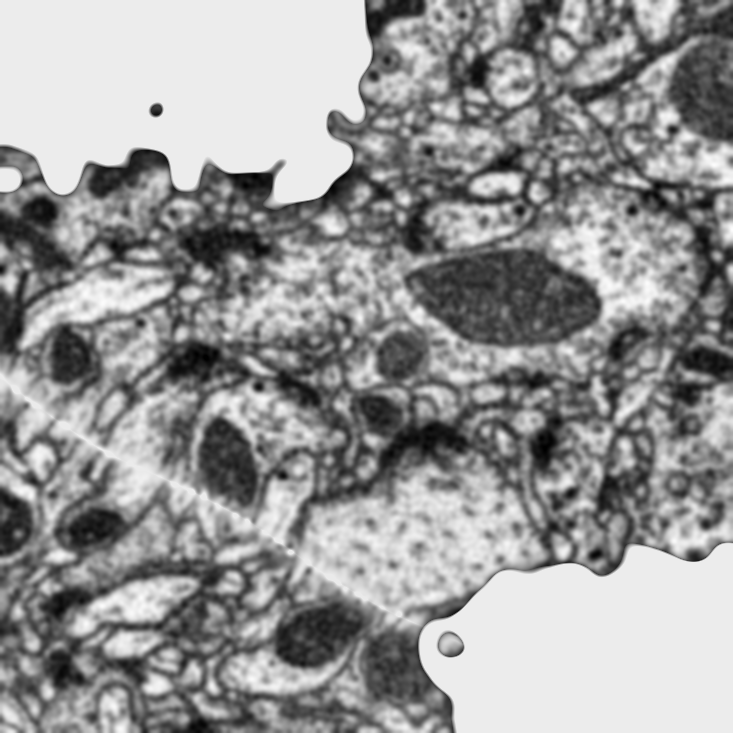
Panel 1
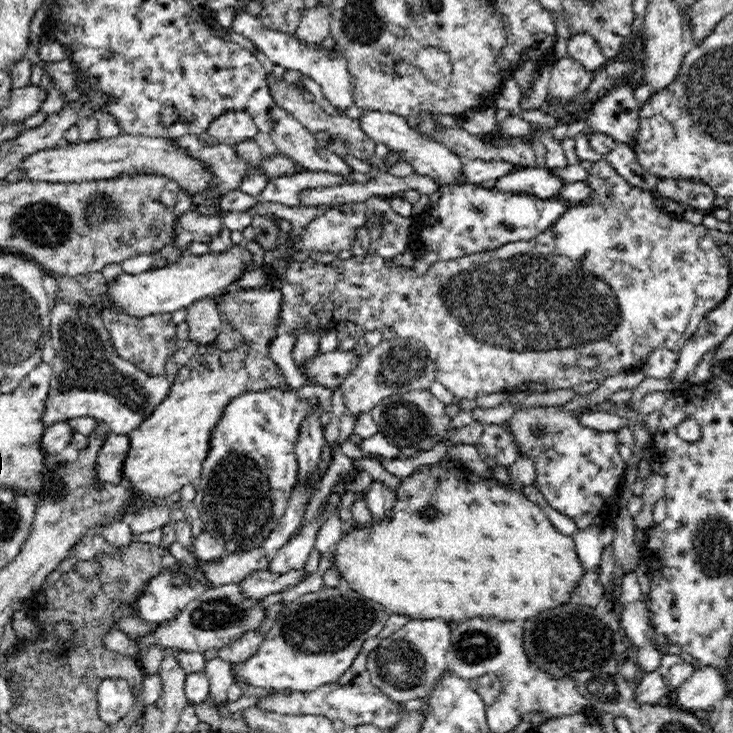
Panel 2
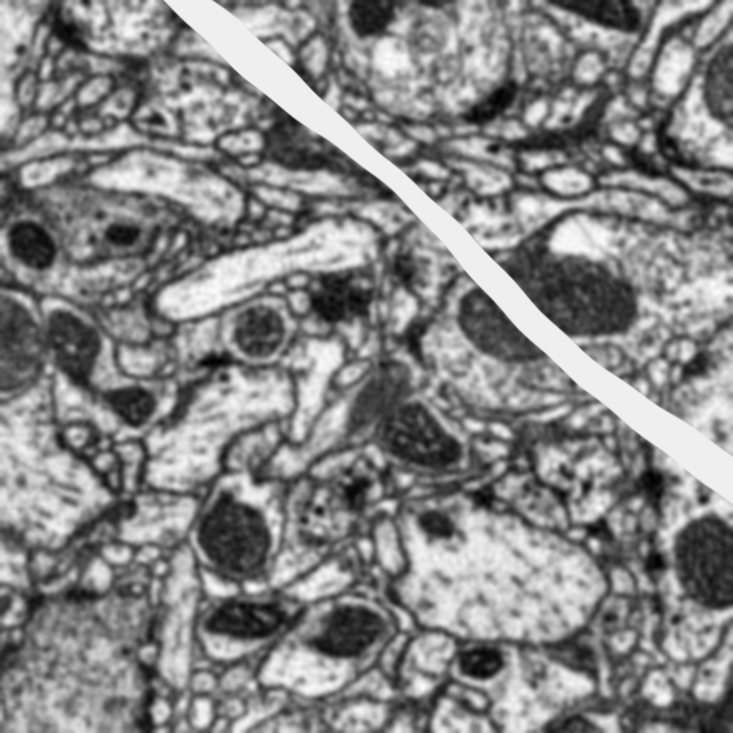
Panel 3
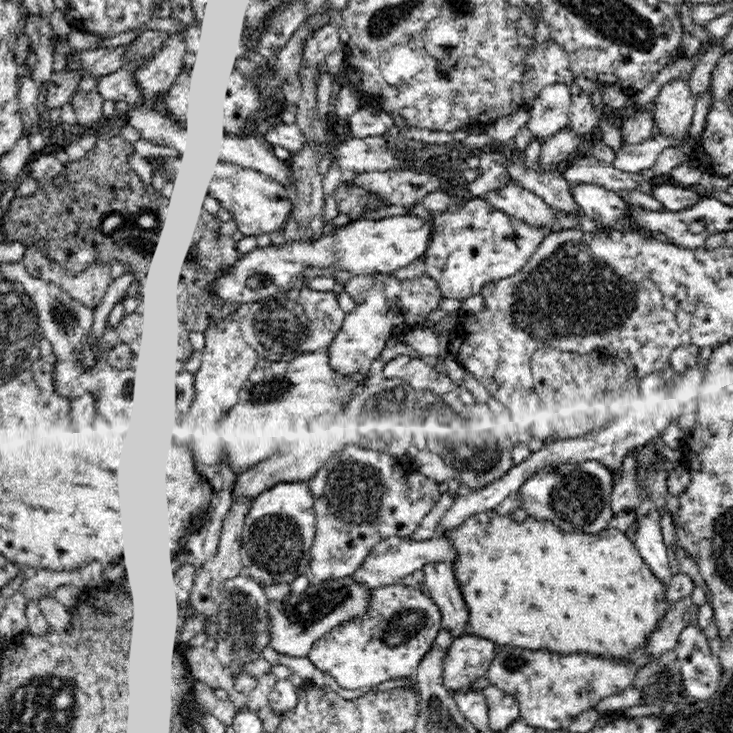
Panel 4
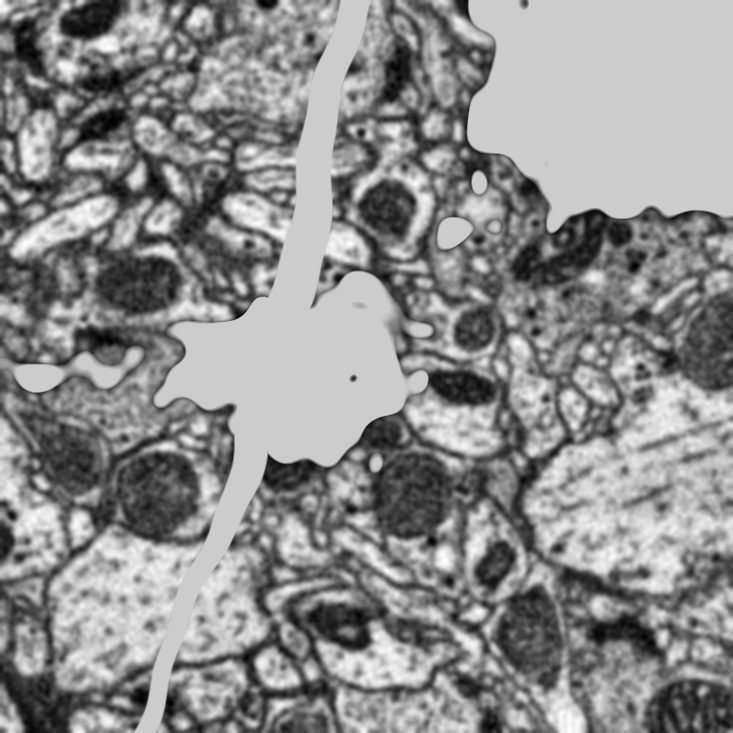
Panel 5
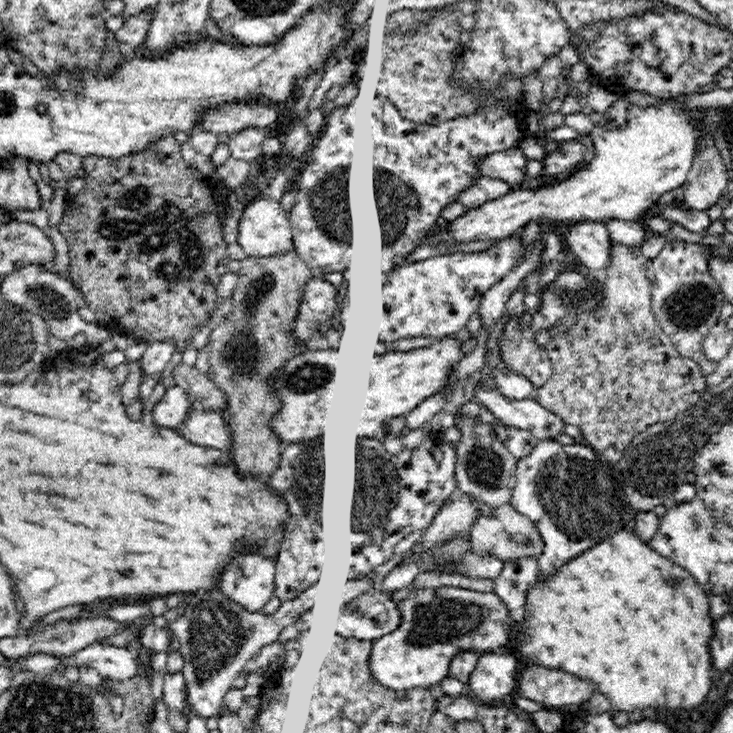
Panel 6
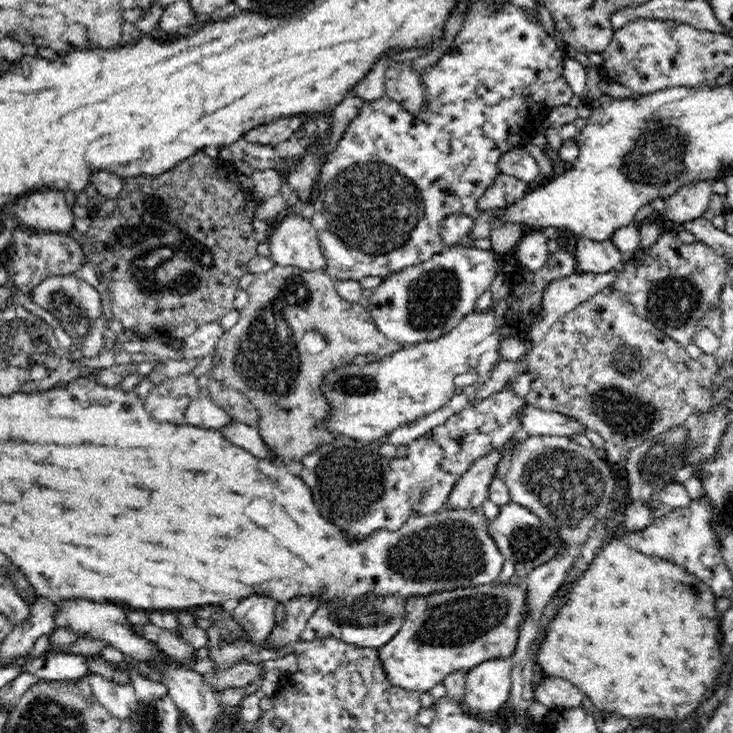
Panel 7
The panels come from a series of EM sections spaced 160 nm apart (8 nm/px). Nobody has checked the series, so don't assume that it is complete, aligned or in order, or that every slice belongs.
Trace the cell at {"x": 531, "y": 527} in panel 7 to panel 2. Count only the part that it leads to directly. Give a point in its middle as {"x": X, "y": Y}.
{"x": 259, "y": 585}

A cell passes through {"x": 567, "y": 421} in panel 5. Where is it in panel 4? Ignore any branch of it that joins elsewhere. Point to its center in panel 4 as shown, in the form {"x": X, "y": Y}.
{"x": 124, "y": 394}

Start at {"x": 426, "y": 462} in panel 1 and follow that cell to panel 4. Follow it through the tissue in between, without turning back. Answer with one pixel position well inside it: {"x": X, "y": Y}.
{"x": 528, "y": 585}

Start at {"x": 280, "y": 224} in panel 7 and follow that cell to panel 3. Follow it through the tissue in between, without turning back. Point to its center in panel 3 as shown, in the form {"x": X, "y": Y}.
{"x": 219, "y": 203}

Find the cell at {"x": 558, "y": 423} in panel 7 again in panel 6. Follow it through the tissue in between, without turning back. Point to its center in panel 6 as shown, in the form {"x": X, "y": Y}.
{"x": 528, "y": 415}

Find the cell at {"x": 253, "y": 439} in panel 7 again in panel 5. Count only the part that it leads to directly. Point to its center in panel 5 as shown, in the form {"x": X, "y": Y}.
{"x": 532, "y": 400}

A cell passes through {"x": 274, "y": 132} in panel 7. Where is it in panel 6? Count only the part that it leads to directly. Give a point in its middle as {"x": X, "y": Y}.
{"x": 225, "y": 120}

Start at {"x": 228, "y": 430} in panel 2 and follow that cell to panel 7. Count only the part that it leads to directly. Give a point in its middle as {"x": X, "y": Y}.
{"x": 254, "y": 615}

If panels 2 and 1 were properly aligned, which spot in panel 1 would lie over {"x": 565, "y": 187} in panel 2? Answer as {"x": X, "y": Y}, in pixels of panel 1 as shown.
{"x": 558, "y": 183}

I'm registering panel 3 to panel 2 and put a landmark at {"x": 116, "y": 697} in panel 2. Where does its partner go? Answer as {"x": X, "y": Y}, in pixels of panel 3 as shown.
{"x": 111, "y": 703}

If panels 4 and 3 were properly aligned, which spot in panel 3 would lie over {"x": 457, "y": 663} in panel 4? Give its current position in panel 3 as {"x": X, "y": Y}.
{"x": 431, "y": 667}

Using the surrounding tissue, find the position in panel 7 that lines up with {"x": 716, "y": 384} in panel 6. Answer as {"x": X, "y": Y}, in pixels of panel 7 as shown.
{"x": 706, "y": 383}

